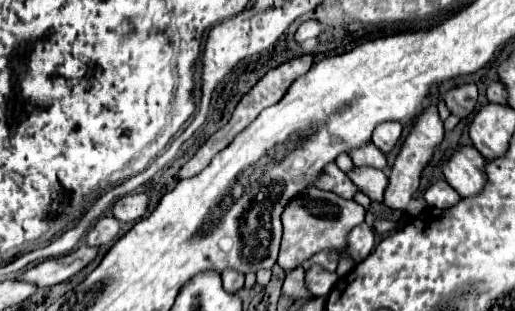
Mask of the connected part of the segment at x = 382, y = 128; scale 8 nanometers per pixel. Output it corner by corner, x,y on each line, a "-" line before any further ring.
380,123
376,129
374,129
374,135
372,135
372,143
382,151
382,153
390,153
394,149
394,145
398,143
402,135
402,125
400,123

